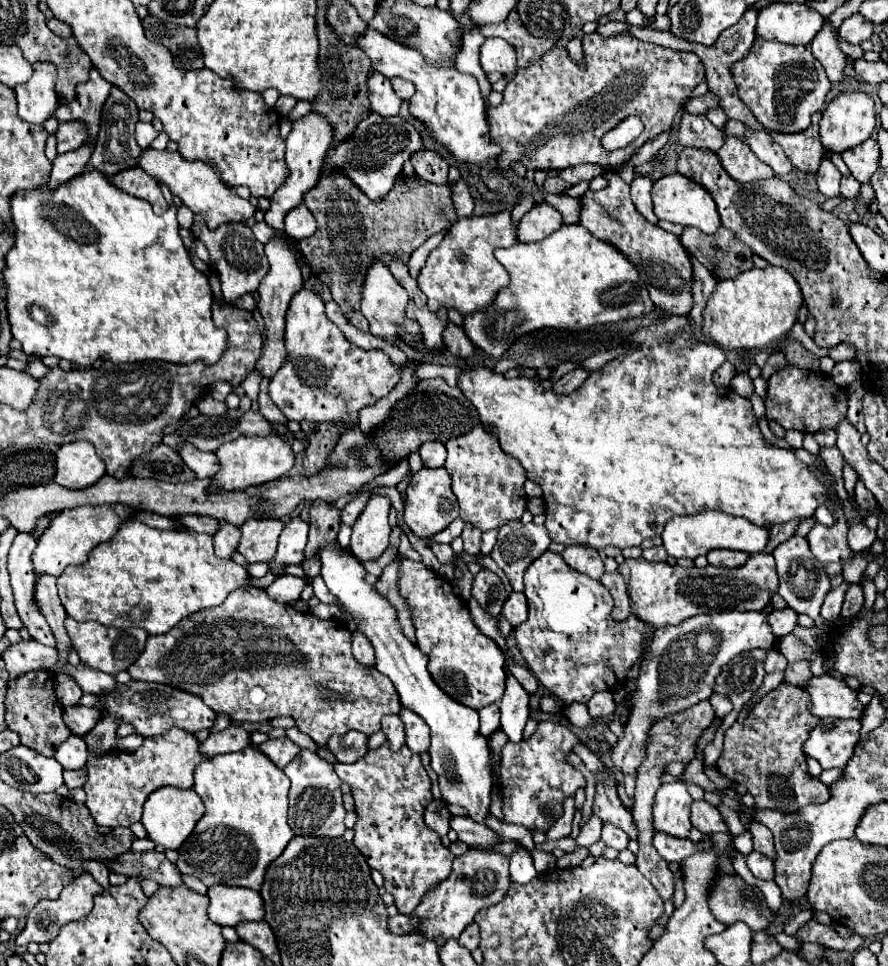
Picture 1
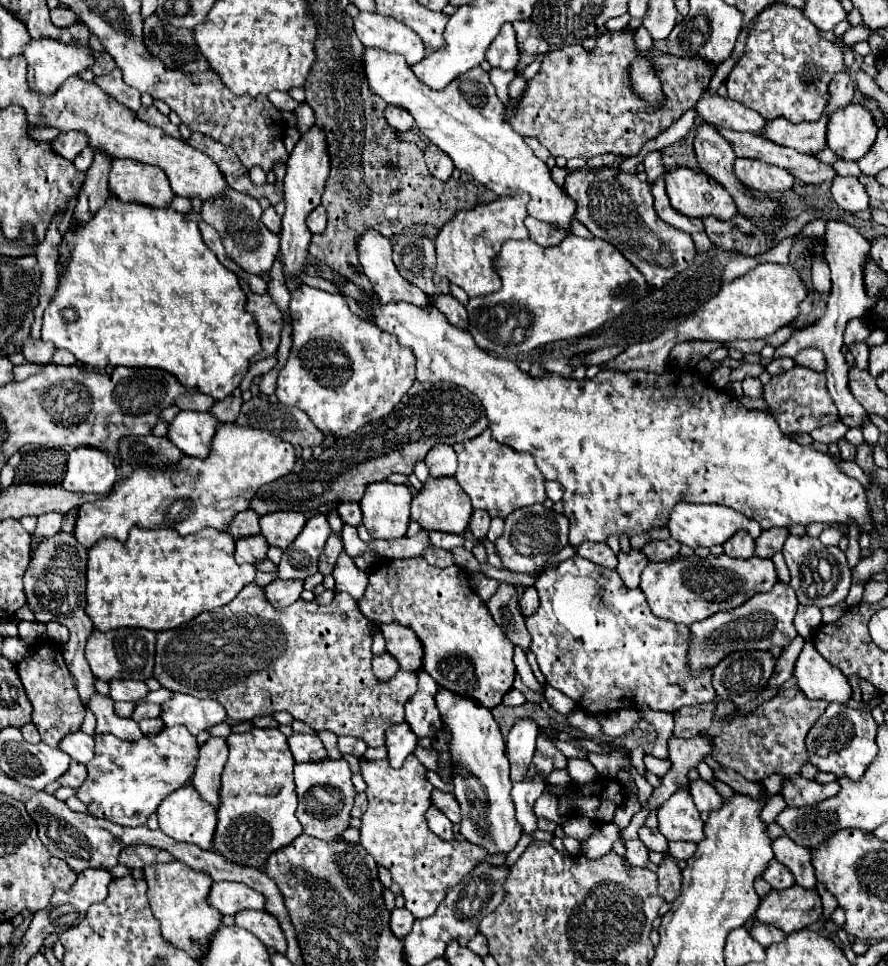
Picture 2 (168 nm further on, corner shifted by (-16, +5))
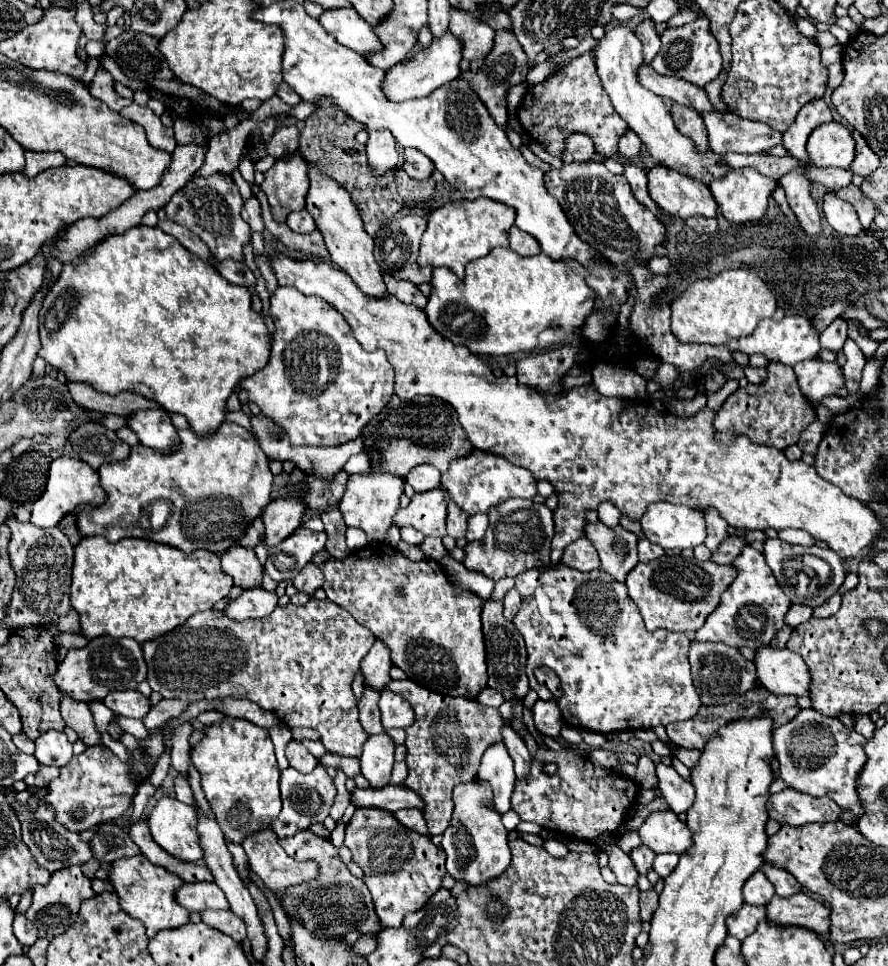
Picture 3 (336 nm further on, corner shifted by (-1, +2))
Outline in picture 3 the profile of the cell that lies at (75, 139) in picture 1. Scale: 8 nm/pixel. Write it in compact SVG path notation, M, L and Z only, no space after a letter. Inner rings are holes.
M27 151L25 159L27 159L27 165L25 165L25 175L27 177L33 177L33 175L45 171L45 169L51 169L51 167L61 167L67 161L57 151L53 151L53 153L33 153L33 151Z

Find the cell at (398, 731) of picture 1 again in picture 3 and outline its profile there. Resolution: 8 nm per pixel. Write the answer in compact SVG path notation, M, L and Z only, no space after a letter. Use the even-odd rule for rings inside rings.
M387 733L371 735L365 741L361 755L361 773L367 777L373 789L381 789L389 783L389 775L393 769L395 741Z

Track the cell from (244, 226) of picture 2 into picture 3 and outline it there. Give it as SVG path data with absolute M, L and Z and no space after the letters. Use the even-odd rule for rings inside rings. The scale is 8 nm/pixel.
M213 173L207 179L197 177L189 181L181 191L177 191L173 199L165 205L165 213L171 221L185 225L197 237L201 237L209 245L217 261L223 259L243 261L243 247L251 241L251 229L241 219L241 207L243 207L243 199L233 179L229 179L227 175Z

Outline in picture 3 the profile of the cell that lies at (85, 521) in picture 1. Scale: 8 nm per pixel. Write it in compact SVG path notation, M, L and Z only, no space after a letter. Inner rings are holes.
M223 423L211 435L199 437L193 429L179 431L179 445L171 453L153 451L143 445L135 445L129 461L117 461L99 467L101 487L107 493L105 505L79 505L81 521L77 529L83 537L103 535L107 541L117 543L125 537L141 537L157 543L165 543L183 551L211 549L213 553L223 553L225 549L237 545L245 527L261 515L261 509L271 501L273 473L269 469L269 457L251 437L251 433L237 423Z

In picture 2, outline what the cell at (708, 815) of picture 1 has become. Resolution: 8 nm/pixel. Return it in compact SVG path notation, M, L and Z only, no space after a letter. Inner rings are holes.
M702 778L690 780L688 790L700 812L714 812L722 806L722 796L716 792L716 788L710 782L706 782Z

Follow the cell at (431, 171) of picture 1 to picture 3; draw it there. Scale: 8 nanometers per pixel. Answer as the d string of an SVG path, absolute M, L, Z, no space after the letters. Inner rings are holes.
M407 149L407 151L405 151L403 169L407 171L409 177L413 177L413 179L417 179L417 181L423 181L423 179L429 179L429 177L431 177L431 173L433 173L433 163L431 163L429 157L425 157L421 151L417 151L417 149Z

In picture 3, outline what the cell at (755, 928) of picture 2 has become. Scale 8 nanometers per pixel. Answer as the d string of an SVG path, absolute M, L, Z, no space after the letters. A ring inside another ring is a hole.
M743 903L743 907L727 919L727 931L729 931L729 935L743 941L757 929L757 925L761 921L765 921L765 907Z

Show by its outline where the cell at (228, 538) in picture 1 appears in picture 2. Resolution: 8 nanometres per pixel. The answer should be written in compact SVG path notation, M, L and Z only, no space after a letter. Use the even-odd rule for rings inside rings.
M262 534L236 540L236 562L238 564L252 564L254 566L266 558L266 552L268 552L268 542Z

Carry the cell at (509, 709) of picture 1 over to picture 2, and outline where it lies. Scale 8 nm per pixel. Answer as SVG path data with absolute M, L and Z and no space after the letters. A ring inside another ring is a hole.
M518 720L506 738L506 756L510 760L512 782L524 780L534 756L538 726L532 720Z

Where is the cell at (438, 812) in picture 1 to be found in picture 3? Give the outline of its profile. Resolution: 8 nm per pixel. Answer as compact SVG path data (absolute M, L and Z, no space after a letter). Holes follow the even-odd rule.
M401 809L401 811L395 813L395 817L397 817L399 823L403 823L405 827L409 827L411 831L417 831L421 835L429 835L423 811L419 811L419 809Z

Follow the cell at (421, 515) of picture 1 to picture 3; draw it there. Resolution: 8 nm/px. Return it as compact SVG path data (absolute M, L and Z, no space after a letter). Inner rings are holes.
M431 489L425 493L415 493L405 509L399 509L393 517L397 527L415 527L423 535L445 537L447 535L447 501L443 489Z

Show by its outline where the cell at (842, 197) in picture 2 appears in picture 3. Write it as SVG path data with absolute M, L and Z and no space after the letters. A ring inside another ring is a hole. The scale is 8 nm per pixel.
M829 191L823 197L823 213L827 217L827 223L841 235L857 235L863 229L855 209L847 201L839 199L835 191Z

